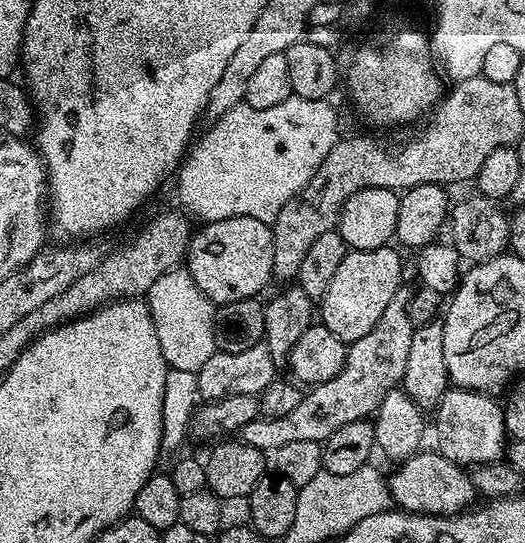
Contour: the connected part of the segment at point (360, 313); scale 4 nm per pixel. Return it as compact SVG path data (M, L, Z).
M394 247L385 249L350 249L344 255L344 263L336 271L336 276L332 278L332 283L328 283L328 291L323 295L320 302L321 324L332 331L341 341L347 343L368 335L372 327L376 327L376 322L380 320L380 315L384 315L388 303L392 300L392 295L396 295L398 286L403 284L402 261L398 258L399 250Z

